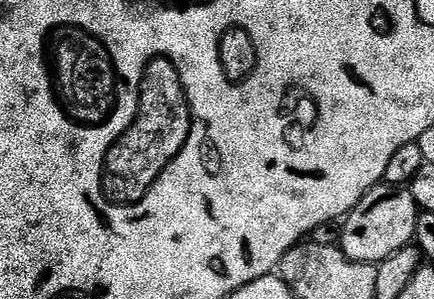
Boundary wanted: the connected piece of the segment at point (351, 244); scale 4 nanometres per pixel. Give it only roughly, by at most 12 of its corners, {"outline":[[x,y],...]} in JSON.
{"outline":[[375,184],[343,217],[339,247],[380,264],[413,243],[407,187]]}

